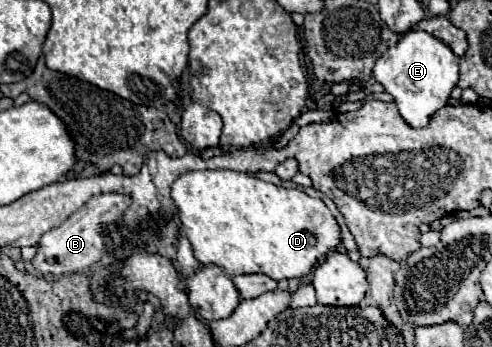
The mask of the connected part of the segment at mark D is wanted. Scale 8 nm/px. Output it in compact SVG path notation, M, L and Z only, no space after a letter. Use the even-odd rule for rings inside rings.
M190 171L172 183L172 199L180 211L182 227L192 243L194 257L202 265L218 265L228 277L264 273L274 281L306 277L314 265L342 243L334 215L320 199L308 197L300 189L280 187L238 171Z

